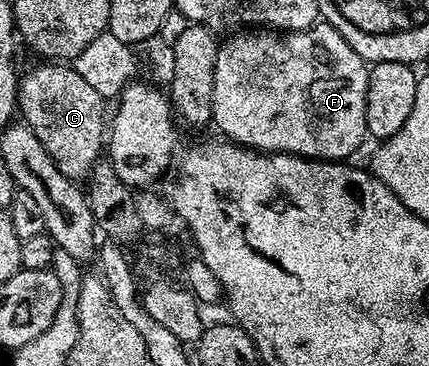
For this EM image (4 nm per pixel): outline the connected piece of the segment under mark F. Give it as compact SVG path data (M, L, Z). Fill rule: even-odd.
M316 22L311 28L305 28L299 32L283 32L274 30L242 30L237 34L230 34L227 40L221 41L218 53L216 54L216 70L214 71L214 85L212 86L212 124L222 131L221 135L225 139L232 140L236 144L243 144L245 148L253 148L260 152L283 152L284 154L292 154L293 156L307 156L309 160L333 160L335 162L346 162L351 159L350 155L361 146L365 140L368 140L366 131L366 95L368 94L368 78L370 77L370 68L367 61L360 58L360 54L356 54L356 50L352 50L352 46L348 46L348 42L344 42L344 38L328 23Z

